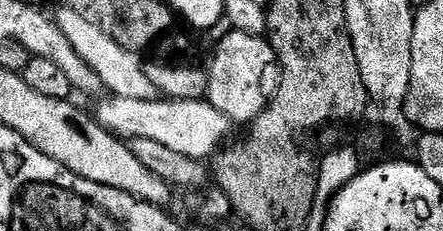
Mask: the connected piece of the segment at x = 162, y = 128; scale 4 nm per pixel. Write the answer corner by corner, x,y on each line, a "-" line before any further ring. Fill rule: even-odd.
110,95
105,98
97,100
97,102
99,101
98,111
96,110
98,124
105,131
110,131
113,135
123,137
128,141
136,137
148,137
152,141
160,141
162,144
168,145
174,151
184,153
184,157
206,161
231,138
230,130
232,130
232,124
230,119
224,117
224,113
220,113
220,109
216,109
208,101
200,99
175,99
171,101
166,97
159,97
157,99
129,99
128,97
120,97
119,95

